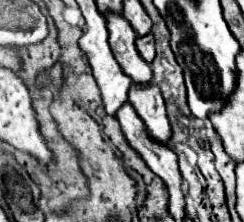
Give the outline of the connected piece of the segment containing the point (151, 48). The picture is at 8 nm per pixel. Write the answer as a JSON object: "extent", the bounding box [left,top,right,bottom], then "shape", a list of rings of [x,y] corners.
{"extent":[137,33,155,63],"shape":[[[151,33],[137,39],[137,51],[141,53],[143,61],[147,61],[147,63],[153,61],[153,57],[155,57],[155,39],[153,39]]]}

